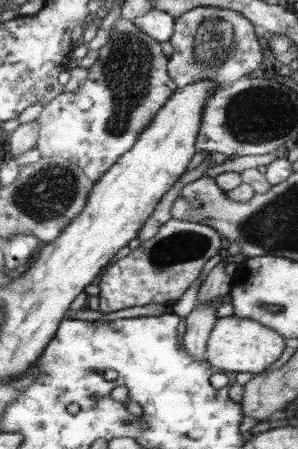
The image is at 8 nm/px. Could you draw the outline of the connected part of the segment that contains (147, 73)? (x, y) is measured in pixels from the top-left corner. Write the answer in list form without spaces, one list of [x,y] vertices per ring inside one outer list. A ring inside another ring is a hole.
[[[116,19],[106,44],[97,51],[98,59],[88,68],[86,82],[77,91],[60,93],[44,105],[35,119],[40,125],[35,148],[41,157],[60,156],[74,161],[94,182],[132,149],[154,115],[178,89],[170,71],[160,67],[169,60],[160,43],[133,21]]]

